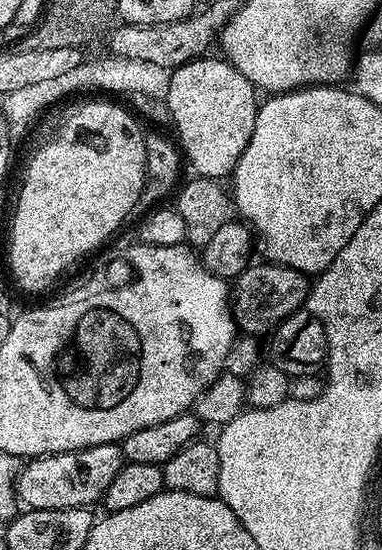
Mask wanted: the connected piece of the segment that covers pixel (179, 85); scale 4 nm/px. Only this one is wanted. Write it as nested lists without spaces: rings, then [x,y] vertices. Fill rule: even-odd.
[[[203,56],[173,67],[165,100],[172,125],[178,129],[177,141],[185,161],[194,165],[193,173],[222,180],[233,175],[236,164],[252,140],[260,105],[259,91],[225,57]]]

